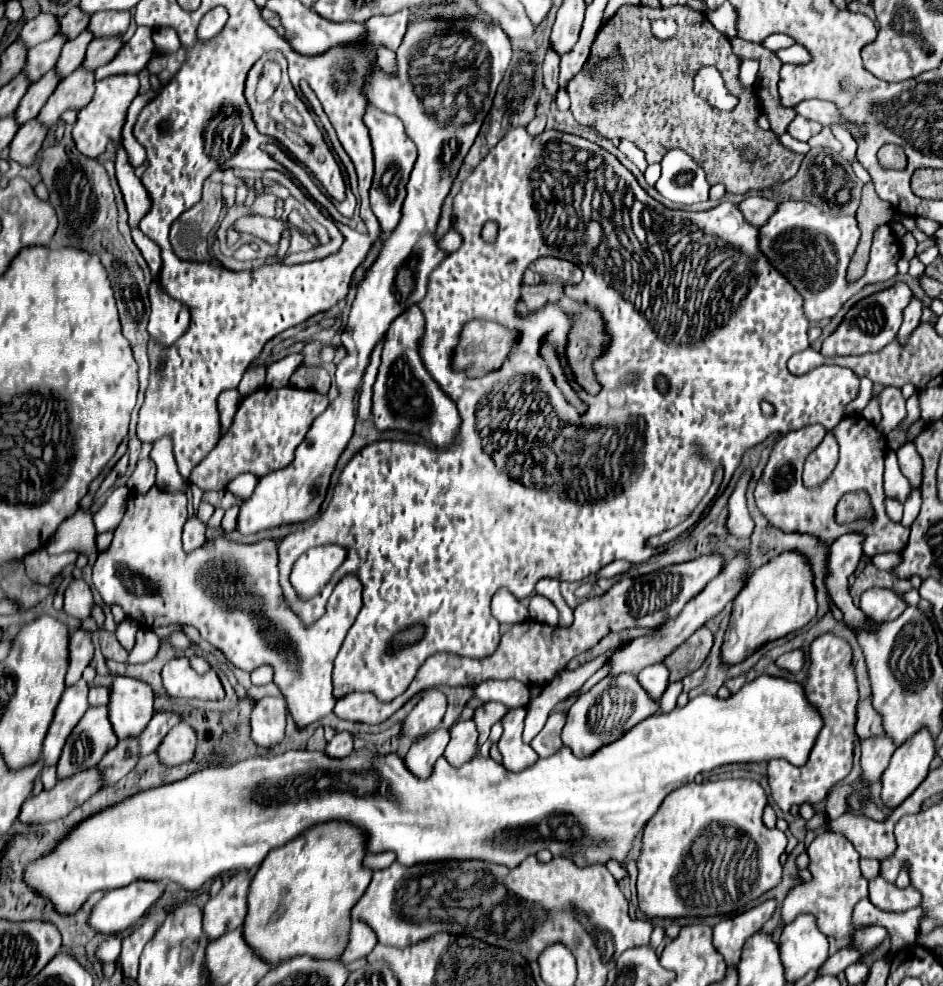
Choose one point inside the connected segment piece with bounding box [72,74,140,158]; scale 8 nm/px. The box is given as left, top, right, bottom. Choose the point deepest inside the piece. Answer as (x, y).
(100, 123)

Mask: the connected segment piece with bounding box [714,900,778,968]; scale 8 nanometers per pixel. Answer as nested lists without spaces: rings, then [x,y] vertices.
[[[766,900],[742,914],[724,918],[714,926],[714,946],[724,956],[728,966],[738,966],[746,938],[758,932],[764,926],[764,922],[772,918],[776,906],[776,900]]]

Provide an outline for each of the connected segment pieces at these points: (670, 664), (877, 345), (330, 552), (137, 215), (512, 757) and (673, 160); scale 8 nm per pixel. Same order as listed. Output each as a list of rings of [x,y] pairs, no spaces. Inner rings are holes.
[[[704,626],[700,628],[700,632],[692,634],[676,652],[672,652],[668,660],[664,660],[666,668],[670,670],[670,682],[678,682],[688,674],[696,672],[710,654],[710,648],[712,648],[712,632]]]
[[[896,282],[892,288],[864,298],[846,314],[836,332],[824,340],[822,356],[858,356],[868,352],[880,352],[896,338],[896,332],[902,324],[902,312],[910,304],[910,300],[912,290],[904,282]]]
[[[342,546],[312,548],[302,556],[302,566],[298,566],[296,578],[292,578],[292,582],[304,598],[314,596],[316,592],[320,592],[320,588],[324,588],[324,584],[328,584],[328,580],[344,560],[346,550]],[[300,568],[302,568],[302,582],[300,582]]]
[[[120,148],[116,156],[116,180],[124,194],[124,204],[130,216],[130,228],[136,228],[144,218],[144,214],[148,214],[150,200],[144,192],[140,178],[134,174],[134,168],[128,164],[124,148]]]
[[[512,708],[502,720],[504,734],[498,742],[500,752],[504,756],[504,766],[514,772],[520,772],[538,760],[538,754],[532,750],[532,746],[522,742],[524,716],[526,716],[526,708]]]
[[[672,150],[662,160],[662,176],[656,190],[678,204],[696,204],[708,200],[710,184],[706,172],[682,150]]]

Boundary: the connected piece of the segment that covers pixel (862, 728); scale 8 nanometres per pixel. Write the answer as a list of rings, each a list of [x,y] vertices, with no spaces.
[[[866,698],[858,704],[858,722],[856,722],[856,734],[864,740],[868,736],[880,734],[882,728],[882,716],[874,710],[872,698]]]

